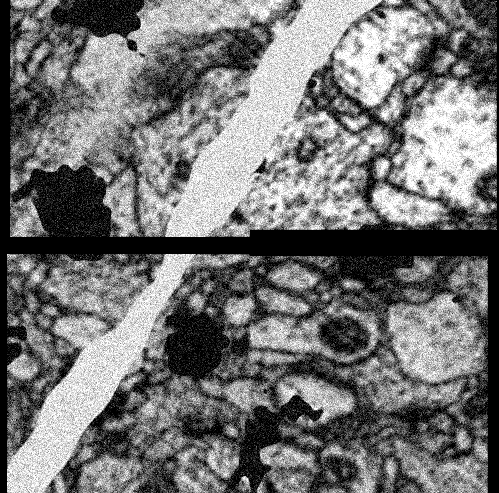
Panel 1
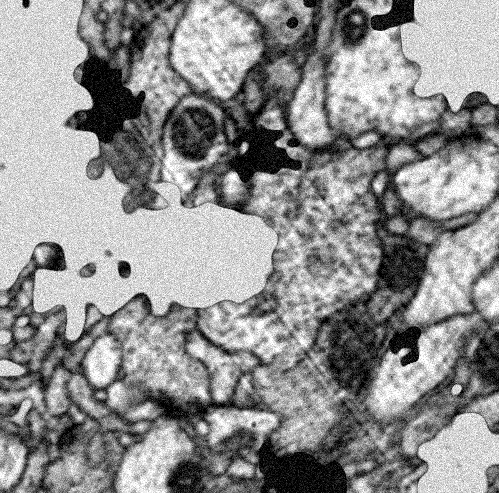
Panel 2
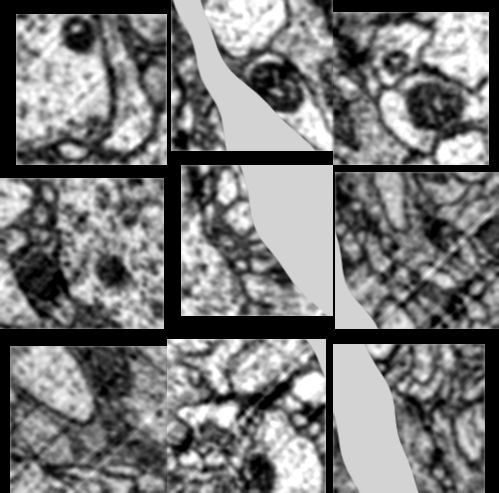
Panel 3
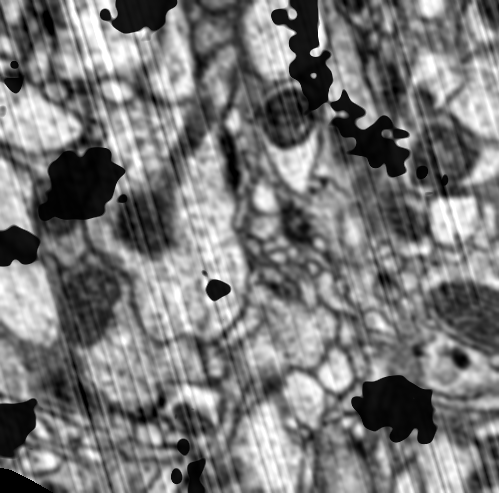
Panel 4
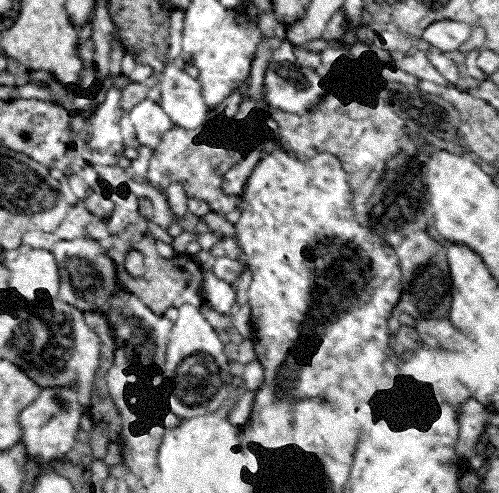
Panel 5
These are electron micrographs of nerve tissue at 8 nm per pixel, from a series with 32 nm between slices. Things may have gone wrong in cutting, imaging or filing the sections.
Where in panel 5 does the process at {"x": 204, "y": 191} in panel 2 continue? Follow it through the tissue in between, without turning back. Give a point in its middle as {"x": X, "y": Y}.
{"x": 222, "y": 297}

